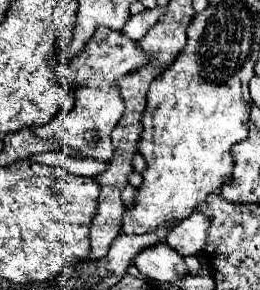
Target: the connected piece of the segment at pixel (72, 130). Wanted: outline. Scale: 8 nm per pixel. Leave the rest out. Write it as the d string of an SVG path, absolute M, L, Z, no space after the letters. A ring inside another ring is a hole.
M99 27L81 55L77 55L69 65L61 65L59 69L55 69L55 75L61 79L63 87L73 85L73 109L57 113L47 125L35 129L35 135L45 139L55 137L63 149L75 149L75 153L83 159L109 161L113 157L113 145L109 135L125 111L123 99L119 97L113 81L147 63L149 55L143 53L135 41L125 37L121 31Z

